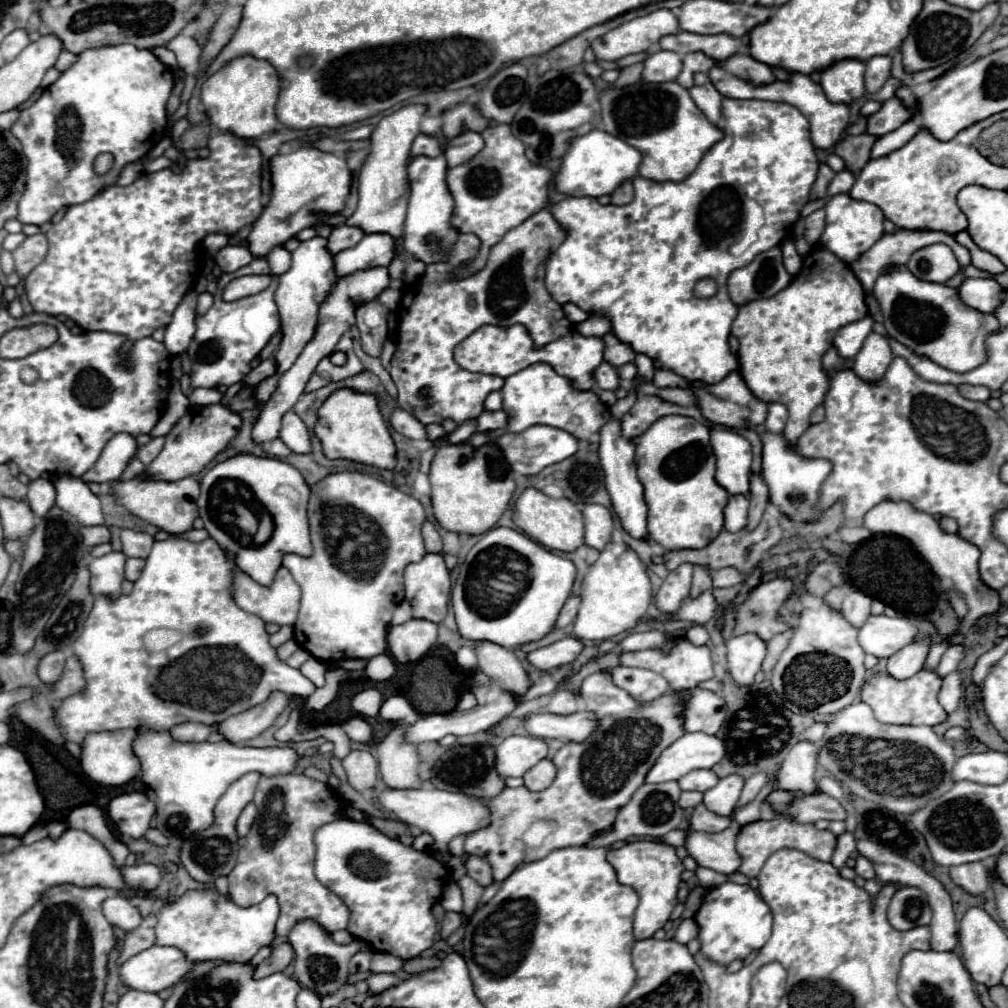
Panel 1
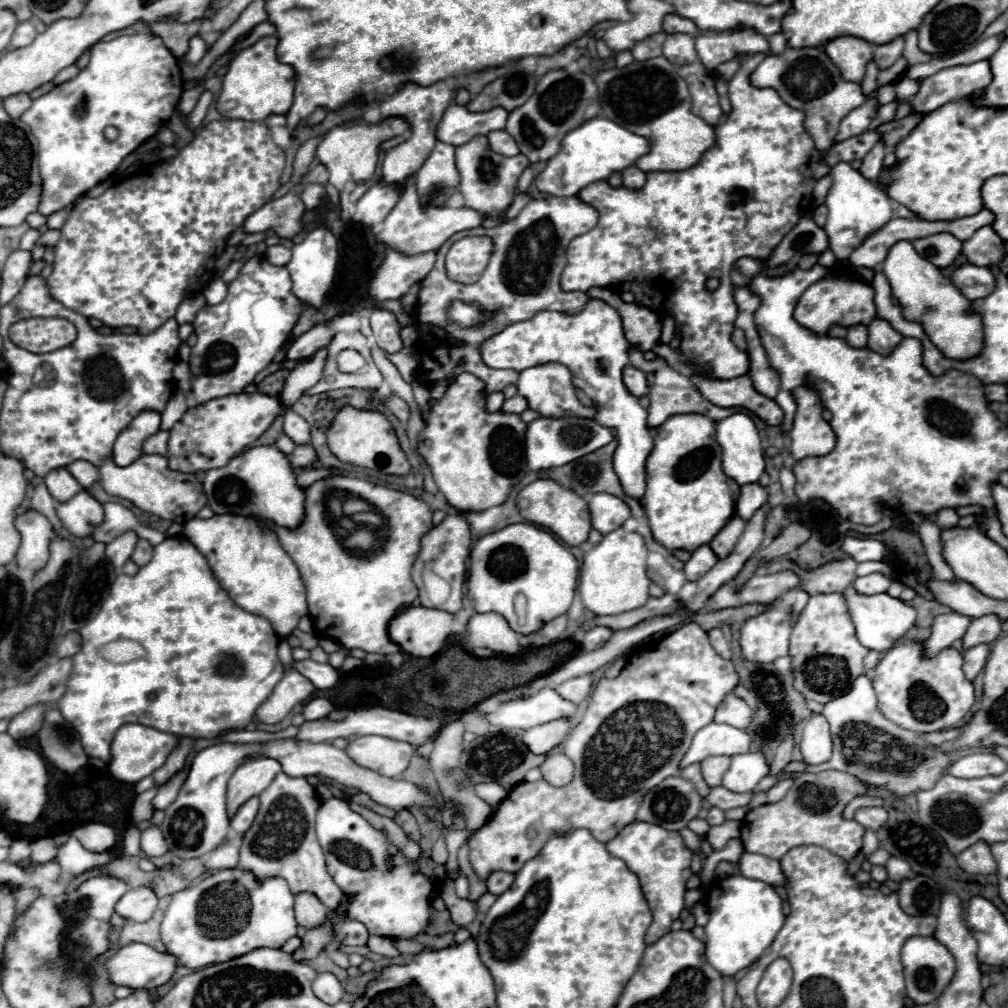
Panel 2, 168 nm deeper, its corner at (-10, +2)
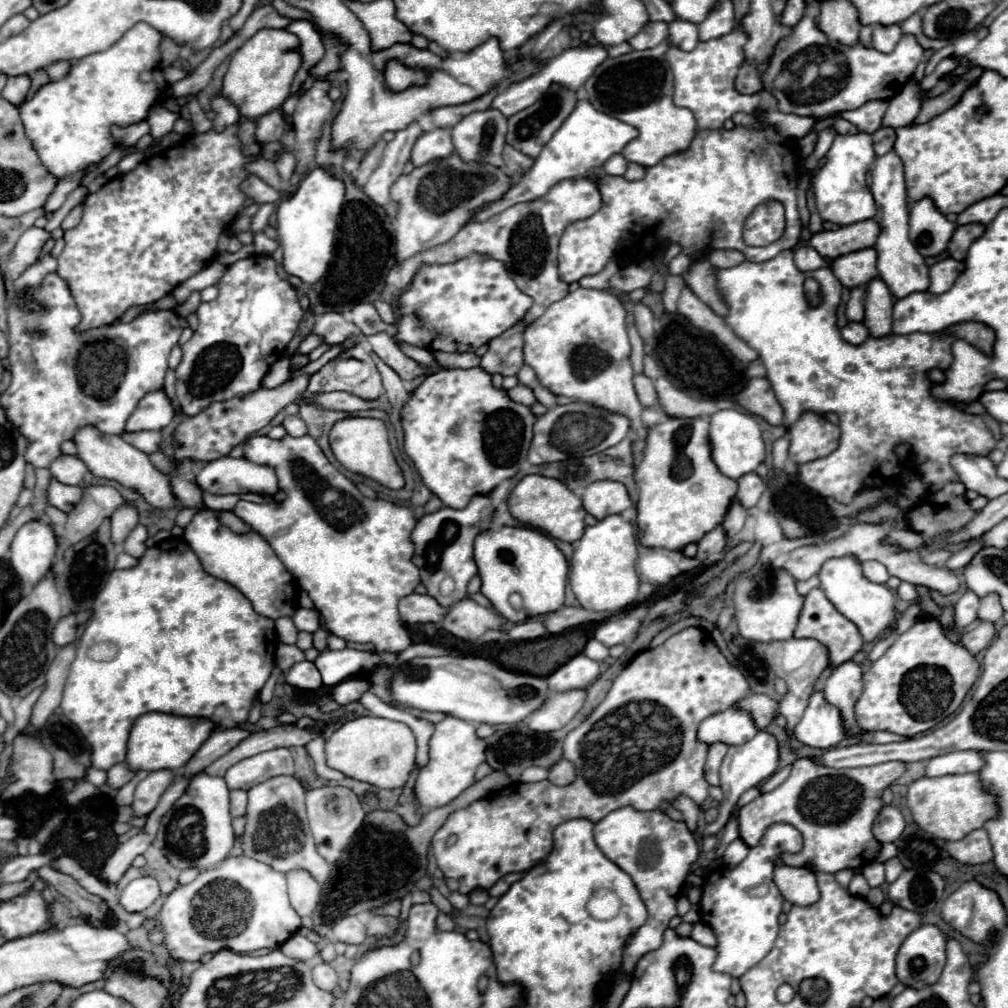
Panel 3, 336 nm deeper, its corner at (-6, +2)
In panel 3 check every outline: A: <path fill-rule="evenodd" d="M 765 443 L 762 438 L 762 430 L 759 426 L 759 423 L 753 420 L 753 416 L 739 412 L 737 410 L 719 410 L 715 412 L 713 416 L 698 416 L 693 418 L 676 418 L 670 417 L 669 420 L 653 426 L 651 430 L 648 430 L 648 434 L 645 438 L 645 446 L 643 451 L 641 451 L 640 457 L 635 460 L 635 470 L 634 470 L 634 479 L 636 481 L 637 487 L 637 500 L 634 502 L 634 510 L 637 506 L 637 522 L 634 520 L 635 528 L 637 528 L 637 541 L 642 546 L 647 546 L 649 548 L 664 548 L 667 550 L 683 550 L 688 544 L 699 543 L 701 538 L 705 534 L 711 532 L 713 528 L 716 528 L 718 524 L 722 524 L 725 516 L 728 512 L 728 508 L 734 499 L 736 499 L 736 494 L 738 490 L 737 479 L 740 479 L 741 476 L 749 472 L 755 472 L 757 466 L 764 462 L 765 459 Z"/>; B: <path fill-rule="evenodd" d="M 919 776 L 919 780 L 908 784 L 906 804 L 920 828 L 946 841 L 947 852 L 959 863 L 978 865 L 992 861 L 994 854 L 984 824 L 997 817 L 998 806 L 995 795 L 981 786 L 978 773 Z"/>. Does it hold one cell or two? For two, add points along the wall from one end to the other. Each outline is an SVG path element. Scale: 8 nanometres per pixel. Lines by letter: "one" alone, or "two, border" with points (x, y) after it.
A: two, border (710, 417), (707, 435), (712, 462), (722, 473), (736, 481)
B: two, border (983, 827), (973, 829), (959, 839), (946, 841)

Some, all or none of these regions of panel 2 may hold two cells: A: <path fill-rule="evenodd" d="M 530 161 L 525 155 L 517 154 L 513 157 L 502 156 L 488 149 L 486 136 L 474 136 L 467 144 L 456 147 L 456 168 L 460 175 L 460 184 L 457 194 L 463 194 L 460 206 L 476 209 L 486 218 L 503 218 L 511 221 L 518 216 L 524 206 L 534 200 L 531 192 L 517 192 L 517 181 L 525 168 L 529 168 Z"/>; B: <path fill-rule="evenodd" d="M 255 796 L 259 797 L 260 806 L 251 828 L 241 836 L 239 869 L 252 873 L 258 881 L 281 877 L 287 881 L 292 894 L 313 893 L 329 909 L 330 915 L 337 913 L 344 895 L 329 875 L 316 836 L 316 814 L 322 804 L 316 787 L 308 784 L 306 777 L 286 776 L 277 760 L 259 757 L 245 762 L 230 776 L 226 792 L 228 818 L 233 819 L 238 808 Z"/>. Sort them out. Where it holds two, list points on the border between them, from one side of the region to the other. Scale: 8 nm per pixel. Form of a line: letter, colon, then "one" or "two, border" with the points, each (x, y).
A: one
B: two, border (281, 772), (270, 784), (259, 796)

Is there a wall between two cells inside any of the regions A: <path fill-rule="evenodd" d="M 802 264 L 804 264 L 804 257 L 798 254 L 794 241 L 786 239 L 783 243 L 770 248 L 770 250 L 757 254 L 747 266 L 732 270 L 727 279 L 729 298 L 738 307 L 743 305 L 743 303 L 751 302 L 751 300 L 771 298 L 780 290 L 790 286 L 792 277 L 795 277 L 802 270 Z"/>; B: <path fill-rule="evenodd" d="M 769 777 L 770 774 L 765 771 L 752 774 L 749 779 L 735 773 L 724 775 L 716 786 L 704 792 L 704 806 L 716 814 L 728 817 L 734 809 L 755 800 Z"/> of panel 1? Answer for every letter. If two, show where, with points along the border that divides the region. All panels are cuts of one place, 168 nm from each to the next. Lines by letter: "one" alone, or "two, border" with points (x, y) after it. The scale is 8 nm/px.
A: two, border (782, 243), (782, 264), (792, 276)
B: two, border (746, 779), (735, 804), (737, 807)

